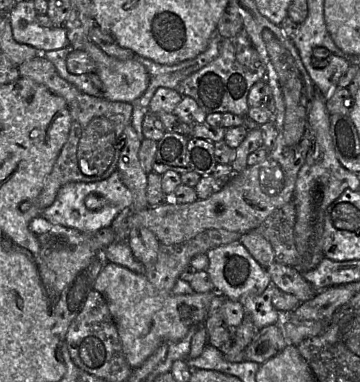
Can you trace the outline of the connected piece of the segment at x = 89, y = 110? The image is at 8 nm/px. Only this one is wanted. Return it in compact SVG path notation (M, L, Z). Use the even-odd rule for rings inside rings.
M43 54L25 61L18 66L21 77L27 77L46 86L54 94L65 99L71 115L71 128L68 139L45 180L44 186L34 205L44 210L56 199L59 189L70 182L93 183L105 180L118 168L122 149L122 135L131 124L134 103L110 101L104 97L94 97L78 90L63 79L54 64Z

